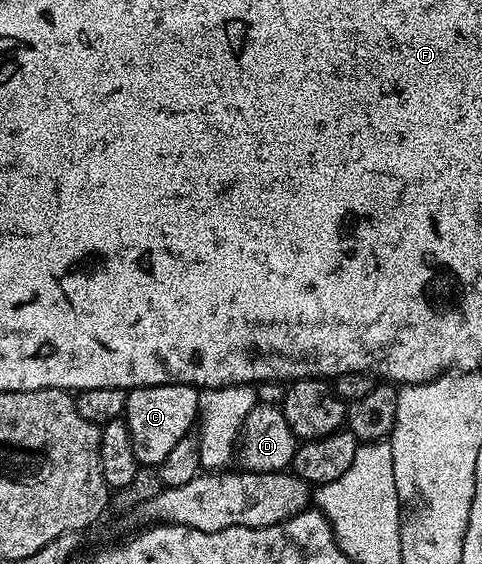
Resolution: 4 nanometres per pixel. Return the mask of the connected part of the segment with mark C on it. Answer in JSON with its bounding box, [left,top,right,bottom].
[125,385,200,467]

